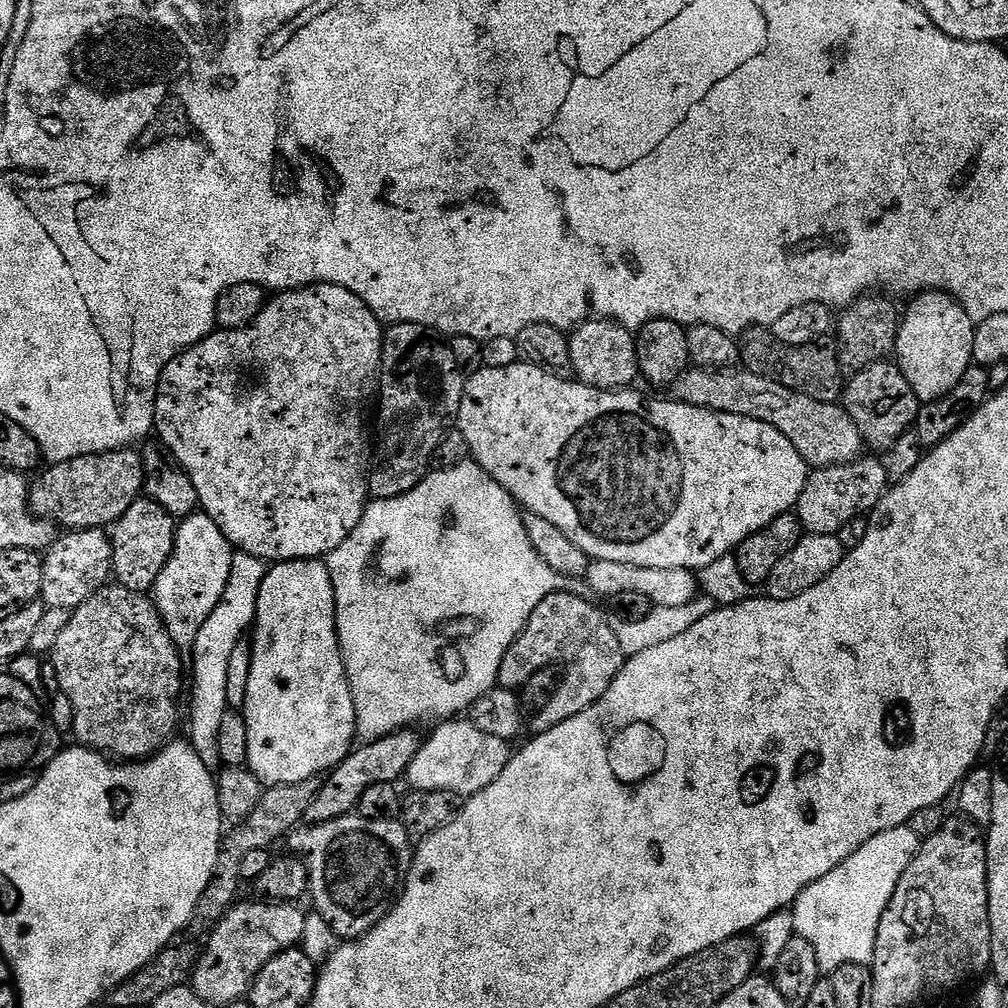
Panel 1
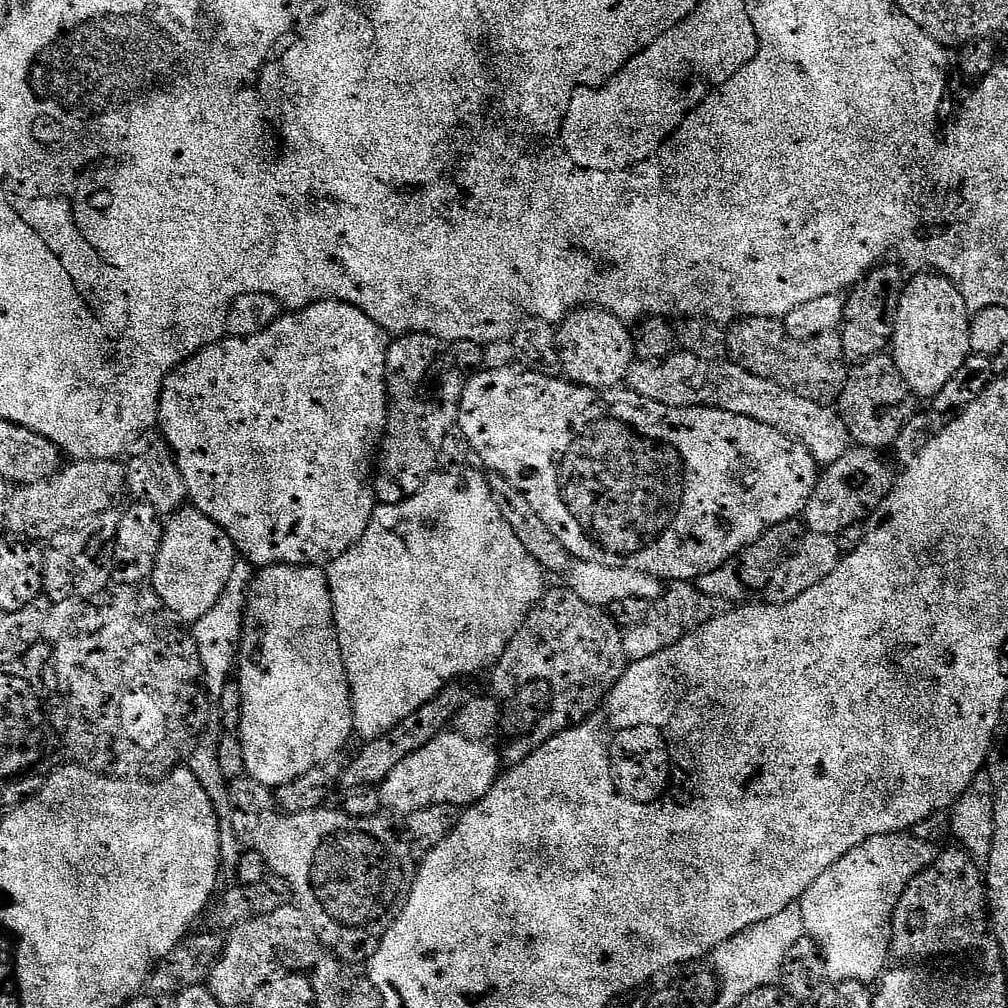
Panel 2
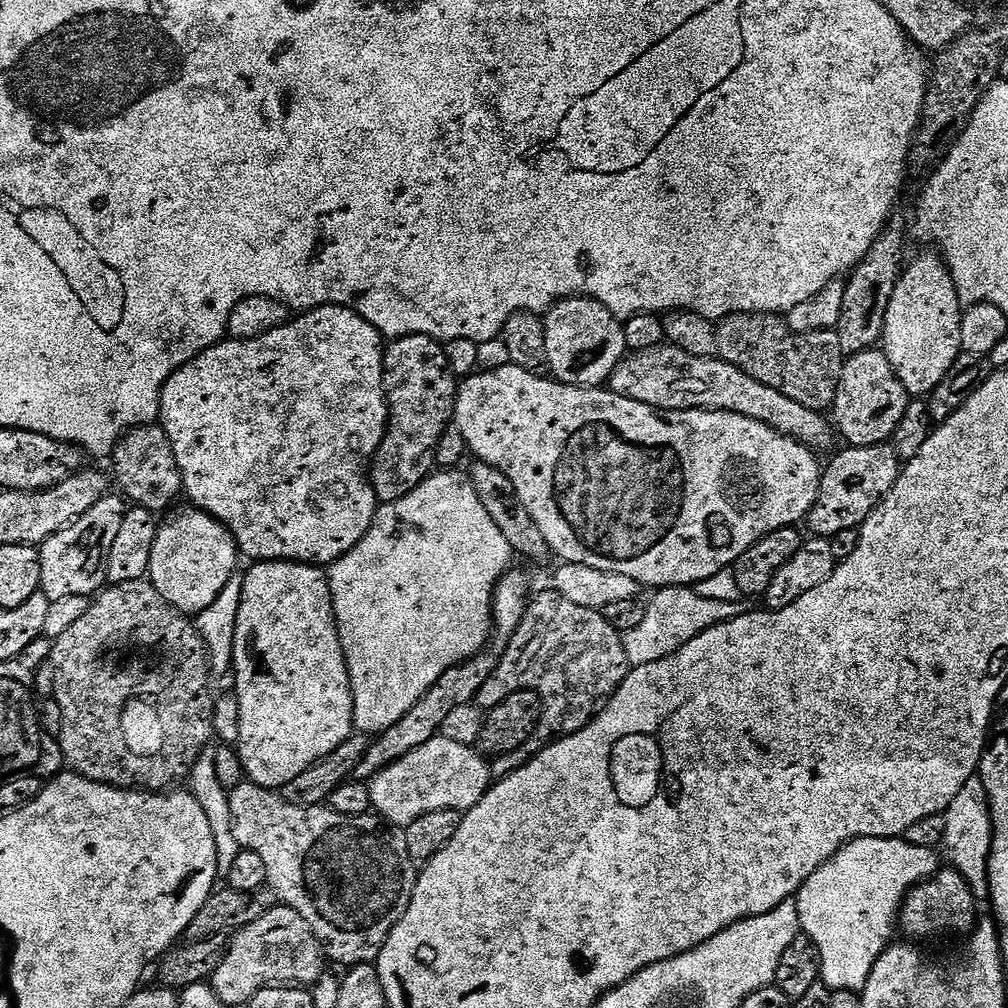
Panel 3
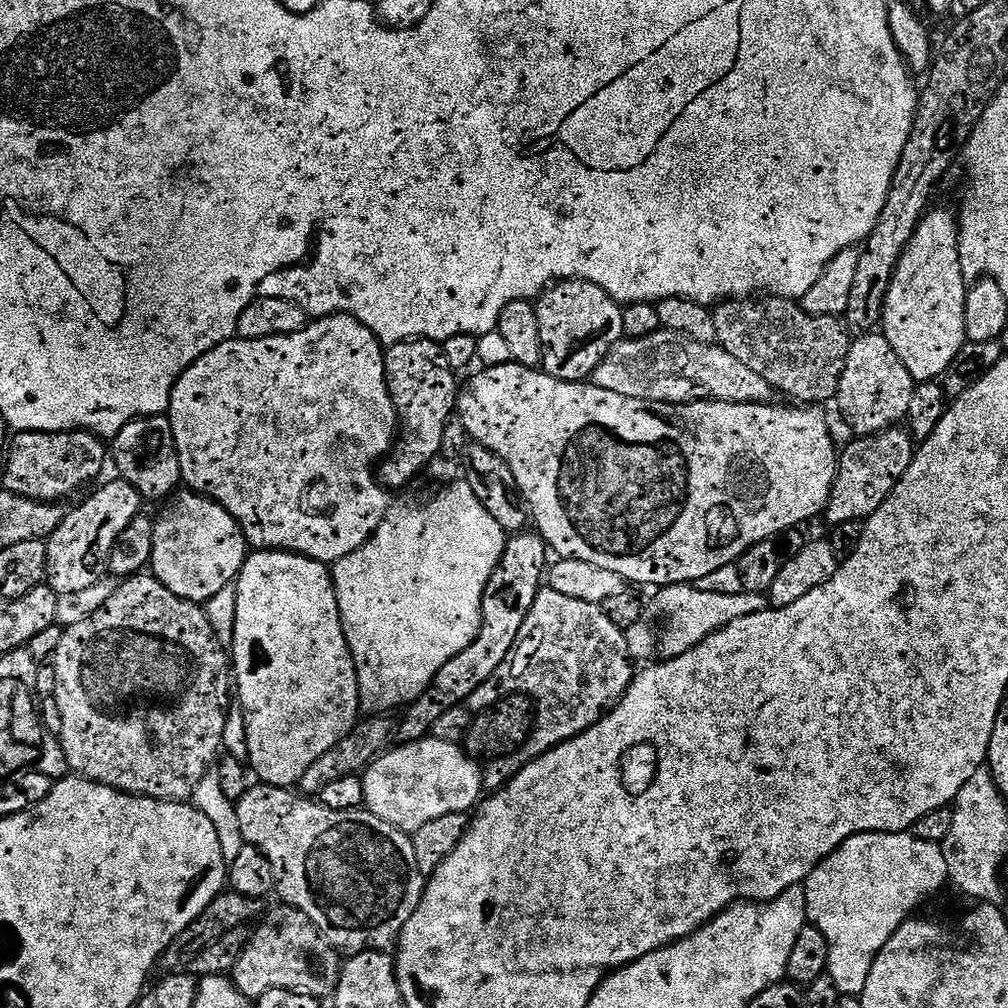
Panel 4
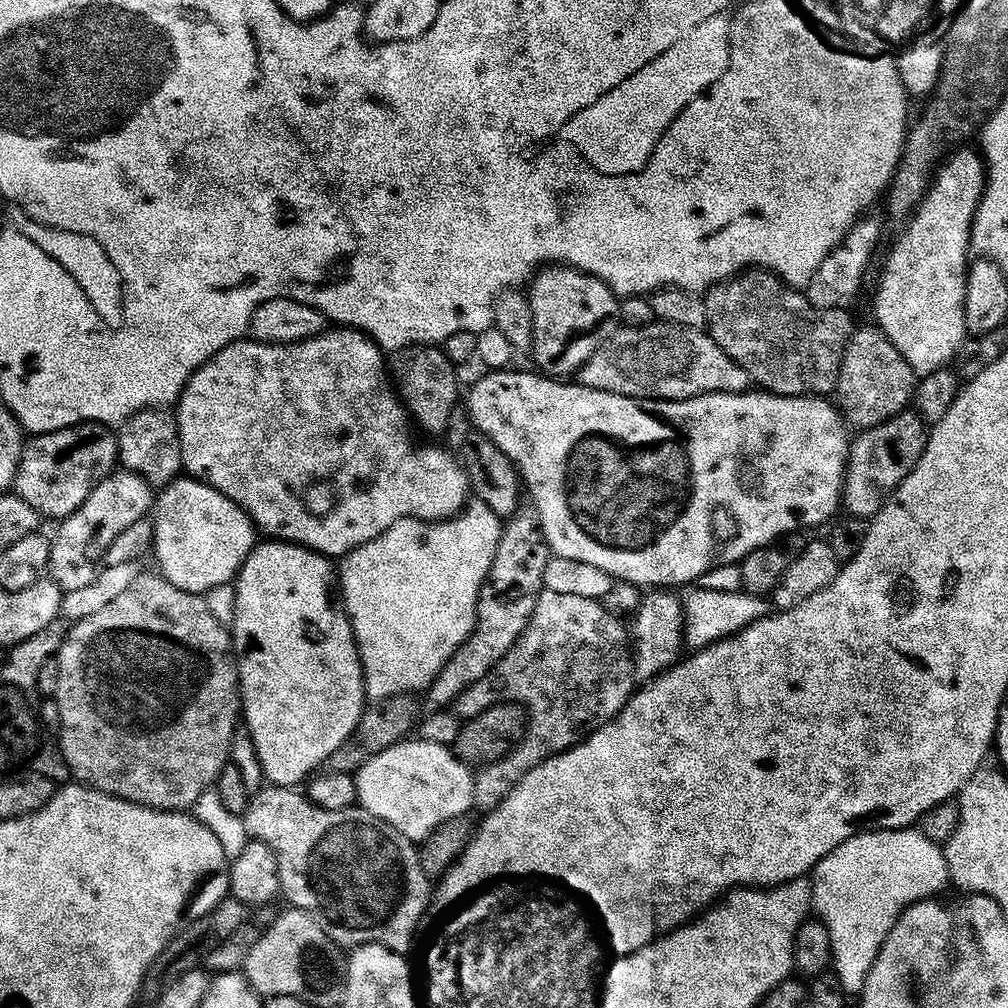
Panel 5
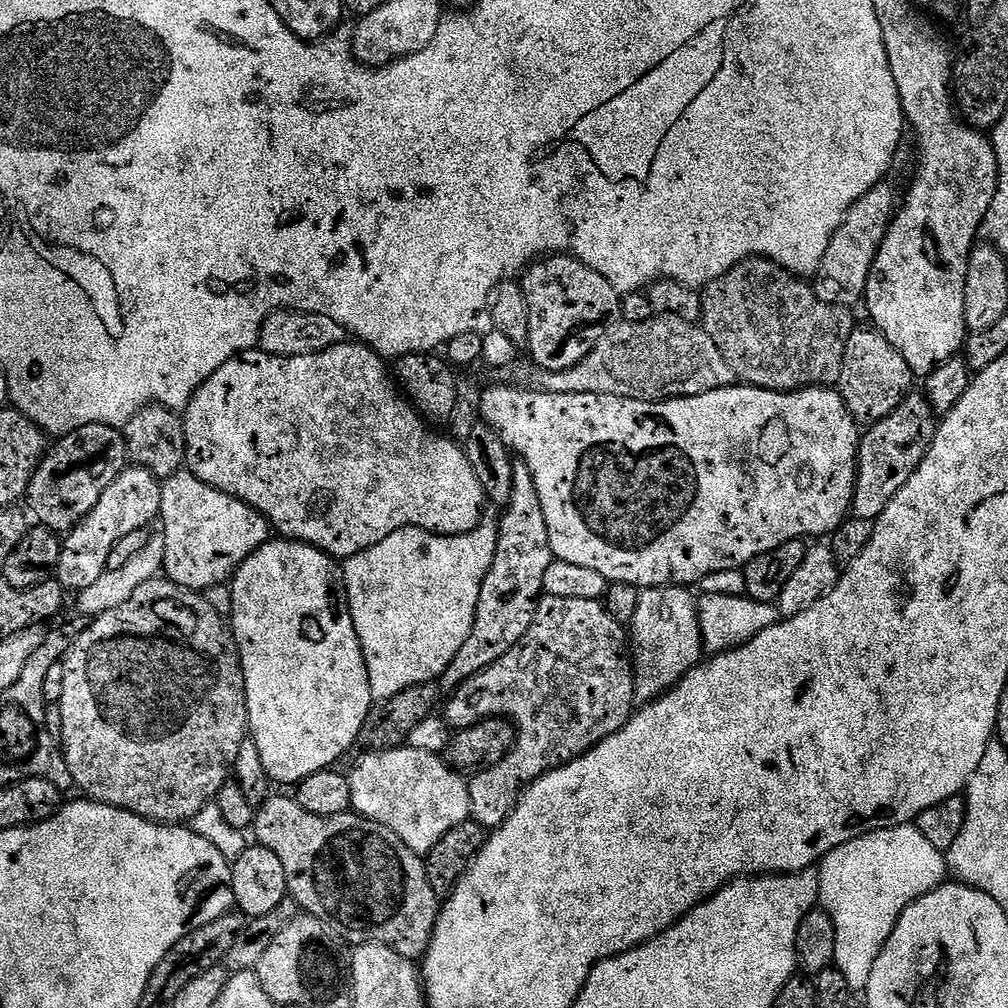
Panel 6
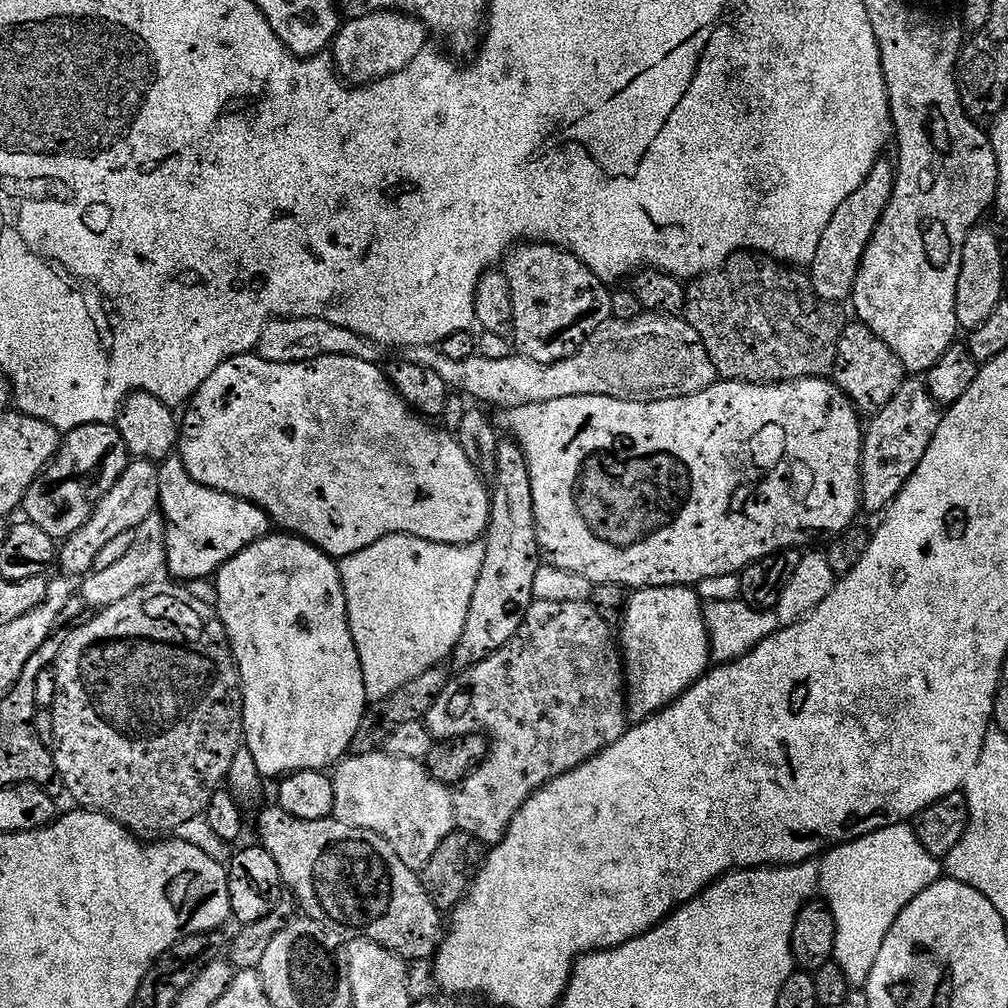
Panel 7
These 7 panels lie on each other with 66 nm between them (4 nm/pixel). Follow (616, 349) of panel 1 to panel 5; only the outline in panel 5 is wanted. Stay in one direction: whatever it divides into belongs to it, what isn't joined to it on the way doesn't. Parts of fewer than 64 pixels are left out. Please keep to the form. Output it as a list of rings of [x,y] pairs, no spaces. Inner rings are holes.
[[[548,266],[537,271],[530,287],[532,292],[527,297],[534,314],[530,355],[535,367],[549,378],[575,377],[621,327],[621,301],[598,278],[567,266]]]

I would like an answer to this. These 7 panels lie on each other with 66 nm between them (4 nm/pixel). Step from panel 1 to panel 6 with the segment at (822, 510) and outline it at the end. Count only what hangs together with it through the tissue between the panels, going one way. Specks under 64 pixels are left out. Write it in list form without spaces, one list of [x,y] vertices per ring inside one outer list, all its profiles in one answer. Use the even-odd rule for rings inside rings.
[[[909,394],[904,397],[896,409],[886,418],[882,418],[876,424],[871,425],[861,435],[860,446],[856,453],[856,487],[852,489],[851,515],[858,520],[875,521],[886,510],[886,506],[906,486],[906,482],[916,473],[916,467],[924,461],[924,455],[928,453],[928,447],[932,445],[932,437],[935,436],[938,427],[934,419],[932,407],[920,394]]]

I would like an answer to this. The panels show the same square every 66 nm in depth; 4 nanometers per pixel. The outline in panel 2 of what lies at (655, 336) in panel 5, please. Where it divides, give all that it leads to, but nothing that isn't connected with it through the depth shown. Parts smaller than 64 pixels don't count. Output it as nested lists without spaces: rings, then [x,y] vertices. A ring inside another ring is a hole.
[[[683,350],[673,351],[671,355],[660,360],[637,359],[628,372],[626,384],[631,391],[637,392],[642,398],[650,398],[654,402],[660,402],[666,406],[674,406],[675,408],[717,408],[735,416],[754,418],[754,422],[762,422],[766,426],[778,429],[790,439],[796,440],[820,466],[838,462],[838,458],[842,458],[842,454],[846,454],[854,444],[846,422],[840,417],[840,413],[835,407],[810,402],[810,398],[802,398],[802,394],[794,394],[794,390],[786,390],[766,378],[758,378],[754,374],[750,374],[739,364],[725,362],[724,360],[698,358],[694,354]]]

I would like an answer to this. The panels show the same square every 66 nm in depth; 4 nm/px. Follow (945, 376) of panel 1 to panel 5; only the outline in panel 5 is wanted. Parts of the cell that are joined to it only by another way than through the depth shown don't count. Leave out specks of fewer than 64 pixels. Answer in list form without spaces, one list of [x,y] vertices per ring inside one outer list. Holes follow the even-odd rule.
[[[956,150],[935,169],[924,199],[914,215],[903,225],[904,233],[892,244],[884,269],[880,272],[880,289],[876,292],[876,320],[885,338],[902,354],[917,377],[943,372],[955,361],[956,353],[969,335],[964,323],[964,290],[970,271],[972,219],[984,196],[986,165],[981,153]]]

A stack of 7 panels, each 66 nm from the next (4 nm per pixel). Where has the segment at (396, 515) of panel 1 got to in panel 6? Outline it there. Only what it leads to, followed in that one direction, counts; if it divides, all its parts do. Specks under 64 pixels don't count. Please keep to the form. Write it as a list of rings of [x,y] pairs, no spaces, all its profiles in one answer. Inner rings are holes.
[[[403,528],[343,561],[350,619],[360,639],[368,685],[377,701],[394,698],[407,688],[431,685],[435,676],[451,669],[452,659],[462,650],[476,621],[480,584],[492,565],[489,549],[484,549],[476,535],[470,531],[460,536],[437,536],[421,528]]]

